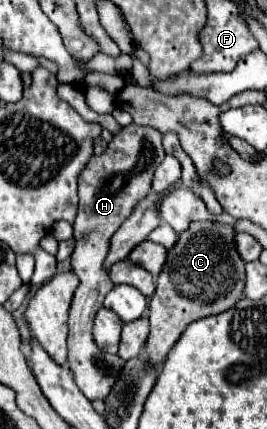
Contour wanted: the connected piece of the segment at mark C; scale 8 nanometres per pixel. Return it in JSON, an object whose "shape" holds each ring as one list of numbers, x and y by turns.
{"shape":[[198,222,178,234,176,244,168,250,166,266,156,278,156,292,150,300,150,336,146,342,146,362,150,366,164,362,190,322,226,312,244,296,246,262,236,250,234,234,234,230,214,230,214,222]]}

